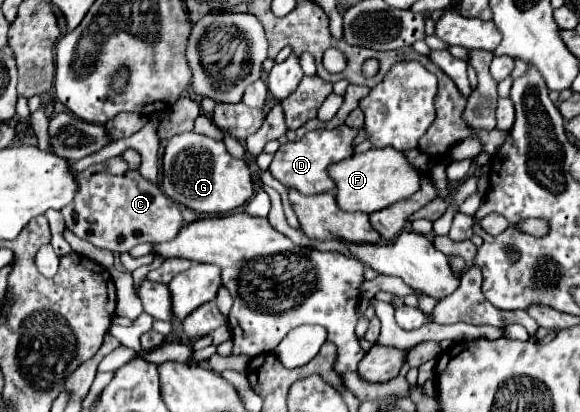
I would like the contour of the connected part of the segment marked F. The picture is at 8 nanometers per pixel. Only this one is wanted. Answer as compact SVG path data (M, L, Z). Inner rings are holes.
M381 147L381 149L369 149L365 153L355 153L353 157L347 157L343 161L331 165L329 175L337 183L337 203L343 211L363 211L363 213L381 211L401 199L411 197L421 187L421 171L409 163L409 159L405 157L403 151L395 151L395 147Z

